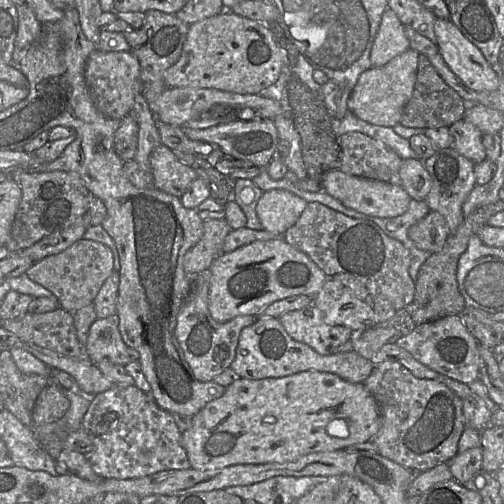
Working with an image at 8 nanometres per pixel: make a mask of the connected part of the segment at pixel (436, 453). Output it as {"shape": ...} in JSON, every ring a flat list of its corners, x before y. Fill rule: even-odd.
{"shape":[[382,361,373,364,373,369,363,384,379,407,380,428,371,441,381,456,410,469,413,473,420,473,440,463,450,462,458,454,458,442,465,429,462,401,443,383,417,378,396,361]]}

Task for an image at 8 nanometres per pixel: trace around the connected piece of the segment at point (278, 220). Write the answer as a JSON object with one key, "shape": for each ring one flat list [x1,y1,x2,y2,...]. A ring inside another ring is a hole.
{"shape":[[282,189,263,192,256,205,256,213,263,230,282,236,304,211,307,202]]}

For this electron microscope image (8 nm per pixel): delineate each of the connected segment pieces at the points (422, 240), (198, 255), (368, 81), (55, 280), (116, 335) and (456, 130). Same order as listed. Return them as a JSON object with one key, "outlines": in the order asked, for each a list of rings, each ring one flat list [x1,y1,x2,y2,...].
{"outlines":[[[430,210,424,218,409,228,408,237,417,248,436,253,445,245,449,228,443,215]],[[208,219,203,221,203,236,184,256,184,271,197,275,208,270,222,253,226,236,232,231,225,219]],[[409,48,382,67,371,67,364,71,349,95,348,110,361,120,374,125,393,128,400,124,403,109,413,94,419,55]],[[80,239,62,252,35,262,25,274,49,290,64,310,75,313,92,304,100,288,113,272,113,256,104,244]],[[116,314,92,324,85,346,90,361,95,364,104,358,122,366,139,360,139,353,123,341]],[[464,118,458,120,449,127,453,136,453,148,468,158,474,164,485,160,486,151,482,144,481,131]]]}

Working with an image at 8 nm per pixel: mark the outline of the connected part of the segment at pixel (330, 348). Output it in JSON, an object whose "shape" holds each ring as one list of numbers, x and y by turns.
{"shape":[[313,303,306,308,288,311,278,319,294,340,307,344,321,355,336,353,337,348,353,336,353,331,346,326,327,324]]}

